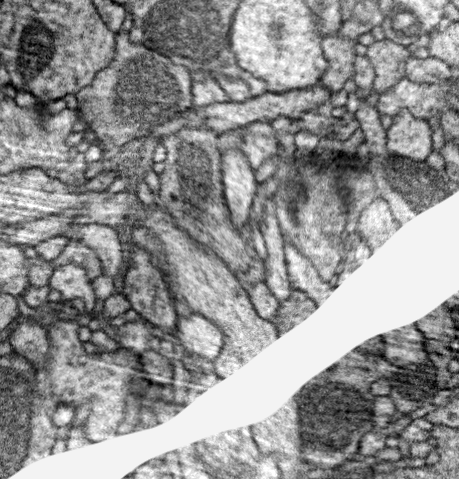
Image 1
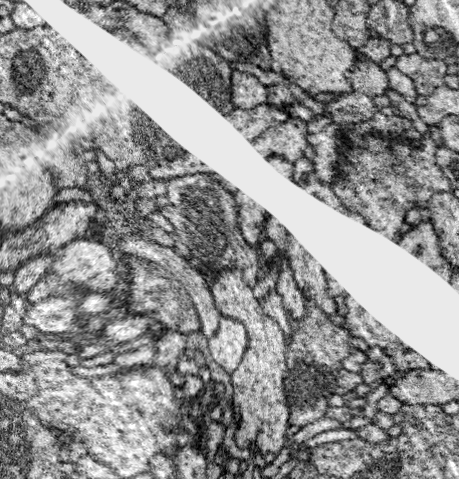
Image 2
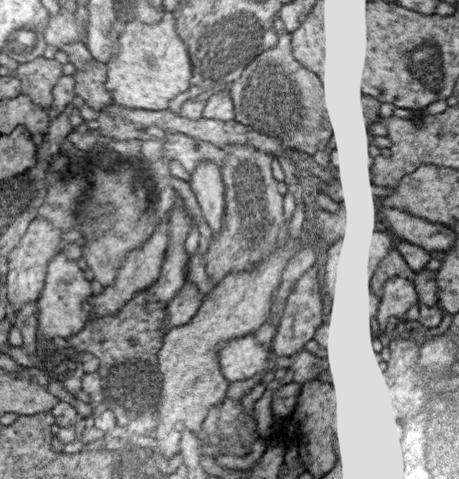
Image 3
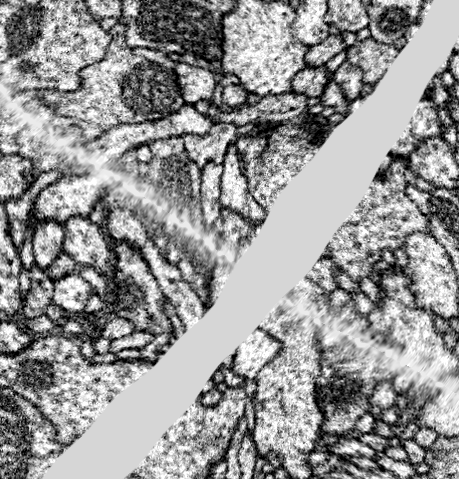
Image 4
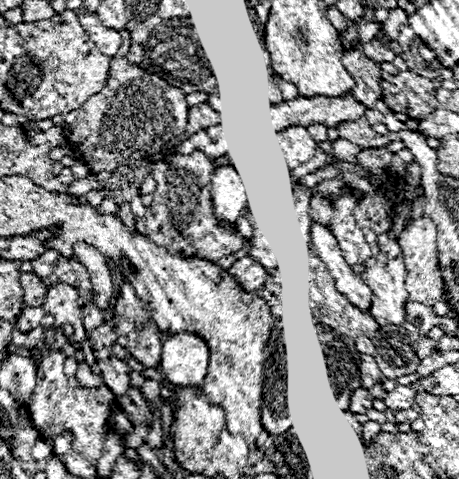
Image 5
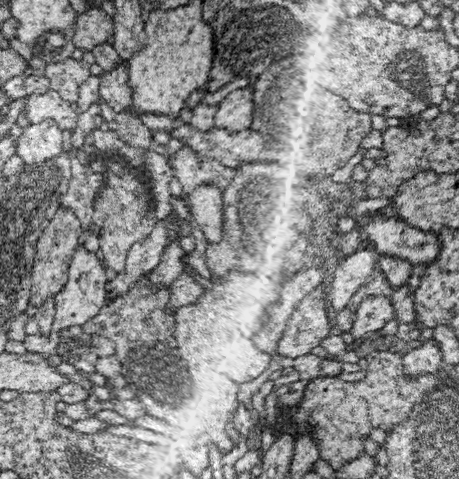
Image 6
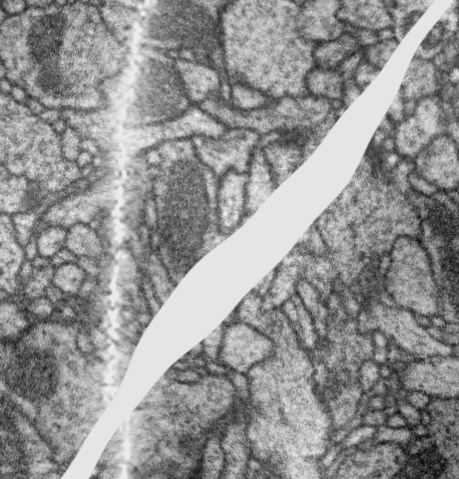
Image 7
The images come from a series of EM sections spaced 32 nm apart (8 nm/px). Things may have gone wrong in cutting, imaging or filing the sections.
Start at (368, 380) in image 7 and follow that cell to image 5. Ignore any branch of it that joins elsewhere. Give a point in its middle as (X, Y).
(369, 370)

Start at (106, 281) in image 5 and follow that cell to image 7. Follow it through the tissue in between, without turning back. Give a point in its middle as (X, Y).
(82, 240)

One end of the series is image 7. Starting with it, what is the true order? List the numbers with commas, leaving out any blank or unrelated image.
7, 4, 2, 6, 3, 1, 5

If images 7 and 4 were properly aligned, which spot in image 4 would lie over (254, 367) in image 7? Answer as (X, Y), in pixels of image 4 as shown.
(263, 369)

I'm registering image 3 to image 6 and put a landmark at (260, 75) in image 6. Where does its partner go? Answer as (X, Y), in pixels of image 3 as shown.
(235, 79)

